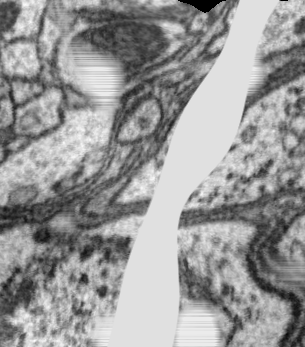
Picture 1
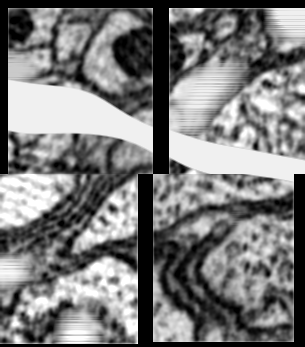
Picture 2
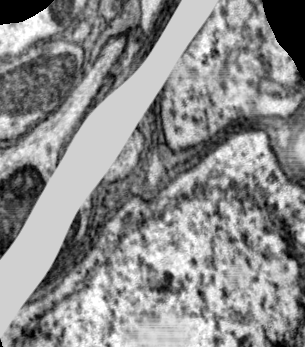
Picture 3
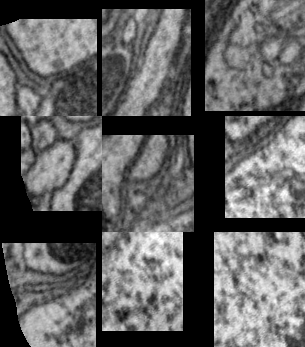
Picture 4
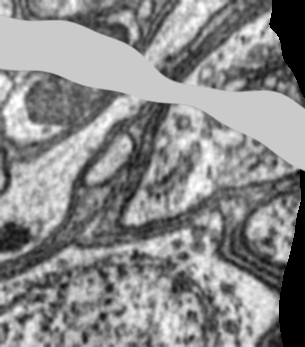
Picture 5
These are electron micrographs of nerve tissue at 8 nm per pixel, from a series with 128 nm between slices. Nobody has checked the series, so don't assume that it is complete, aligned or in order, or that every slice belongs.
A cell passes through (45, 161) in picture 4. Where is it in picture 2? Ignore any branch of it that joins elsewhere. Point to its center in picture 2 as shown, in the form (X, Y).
(58, 140)

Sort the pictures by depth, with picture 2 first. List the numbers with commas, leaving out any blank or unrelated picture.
2, 1, 5, 4, 3

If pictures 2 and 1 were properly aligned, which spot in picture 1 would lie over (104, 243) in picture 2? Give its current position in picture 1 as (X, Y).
(123, 206)

